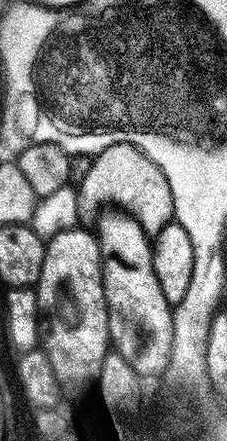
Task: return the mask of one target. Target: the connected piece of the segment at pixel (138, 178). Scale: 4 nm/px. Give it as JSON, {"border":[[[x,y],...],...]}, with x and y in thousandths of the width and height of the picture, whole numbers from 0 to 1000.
{"border":[[[564,324],[471,331],[396,367],[401,379],[344,417],[344,499],[361,512],[396,512],[423,499],[436,469],[454,460],[533,465],[581,494],[621,508],[634,526],[674,537],[767,490],[771,444],[744,429],[714,385],[612,336]]]}

